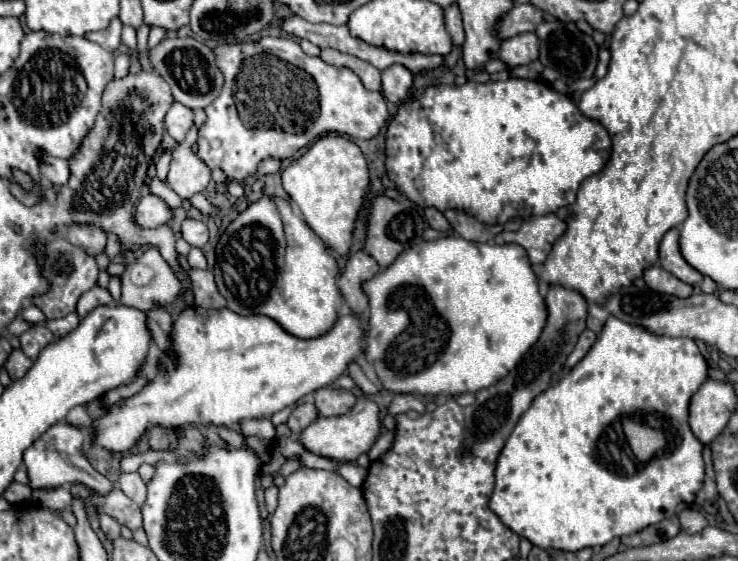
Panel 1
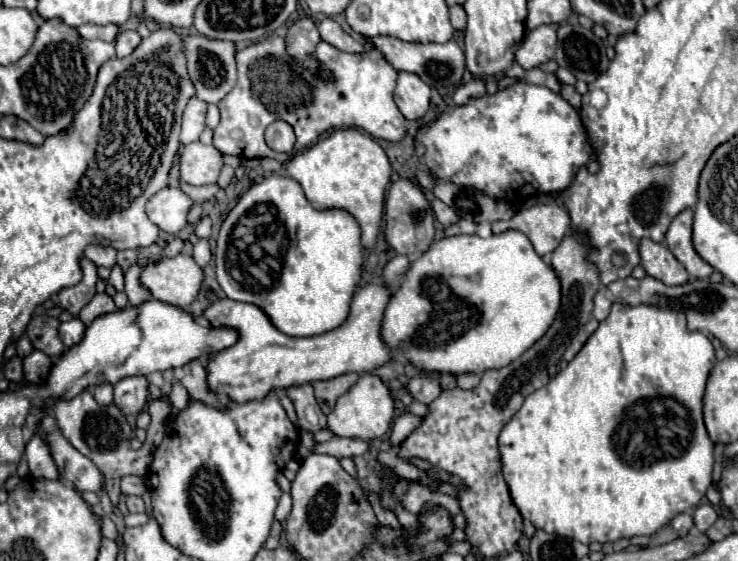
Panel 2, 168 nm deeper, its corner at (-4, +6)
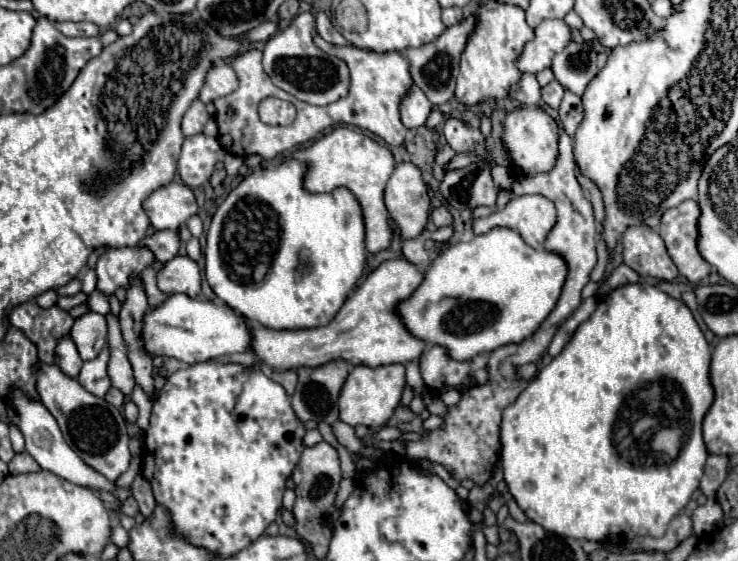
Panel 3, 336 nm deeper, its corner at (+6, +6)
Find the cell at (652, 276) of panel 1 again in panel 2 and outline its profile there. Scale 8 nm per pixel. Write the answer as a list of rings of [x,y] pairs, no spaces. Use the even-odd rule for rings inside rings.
[[[650,238],[640,240],[640,264],[648,272],[648,276],[670,286],[686,284],[690,280],[686,268],[674,258],[668,246]]]

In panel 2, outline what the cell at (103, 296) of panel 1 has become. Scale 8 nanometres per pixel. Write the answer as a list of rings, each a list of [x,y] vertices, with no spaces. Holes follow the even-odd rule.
[[[104,292],[104,294],[96,294],[82,310],[80,310],[80,314],[78,314],[78,318],[86,324],[86,326],[90,326],[90,322],[94,320],[94,318],[98,318],[98,316],[104,316],[104,314],[110,314],[110,312],[114,312],[116,310],[116,306],[114,306],[114,300]]]

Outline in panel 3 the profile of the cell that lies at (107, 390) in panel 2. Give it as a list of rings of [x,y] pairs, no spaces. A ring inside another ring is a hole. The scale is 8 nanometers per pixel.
[[[102,350],[98,354],[98,358],[86,362],[78,374],[78,382],[82,382],[82,386],[86,390],[90,390],[90,394],[94,394],[94,396],[104,396],[108,392],[108,388],[112,386],[108,372],[106,372],[108,358],[110,358],[110,352]]]

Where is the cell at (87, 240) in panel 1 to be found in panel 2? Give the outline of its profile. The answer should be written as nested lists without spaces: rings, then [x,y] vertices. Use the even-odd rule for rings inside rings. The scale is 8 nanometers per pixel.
[[[88,246],[84,256],[92,260],[96,266],[112,268],[116,264],[116,250],[112,246]]]

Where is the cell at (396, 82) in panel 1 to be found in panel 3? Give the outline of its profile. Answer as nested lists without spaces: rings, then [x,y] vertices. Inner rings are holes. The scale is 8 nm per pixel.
[[[412,86],[406,92],[406,98],[402,98],[402,102],[400,102],[402,124],[406,128],[422,126],[422,124],[426,124],[426,118],[430,114],[430,110],[432,110],[432,104],[426,98],[426,94],[418,86]]]

